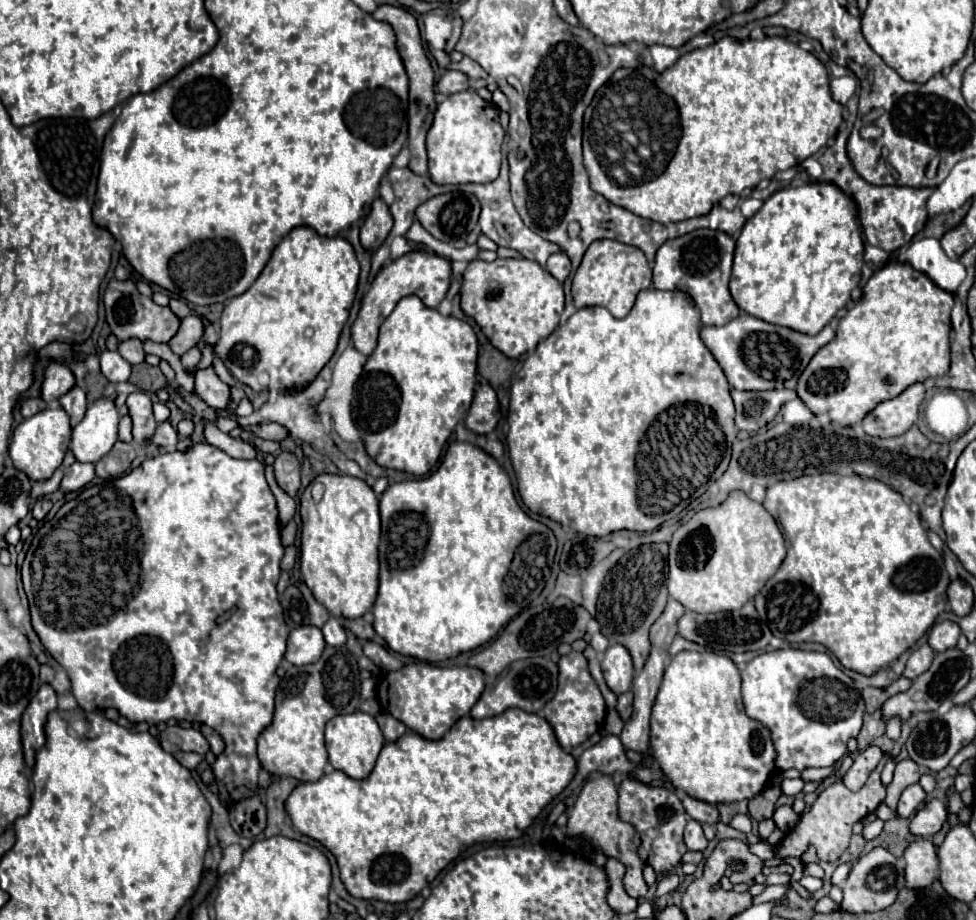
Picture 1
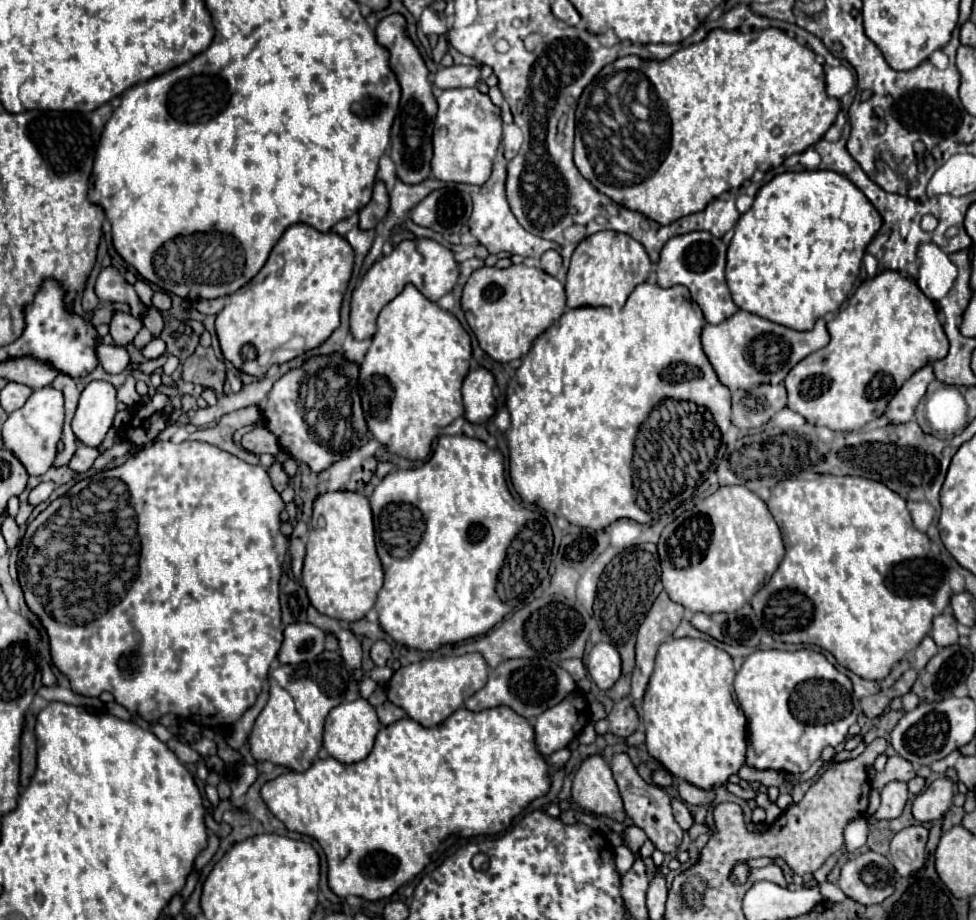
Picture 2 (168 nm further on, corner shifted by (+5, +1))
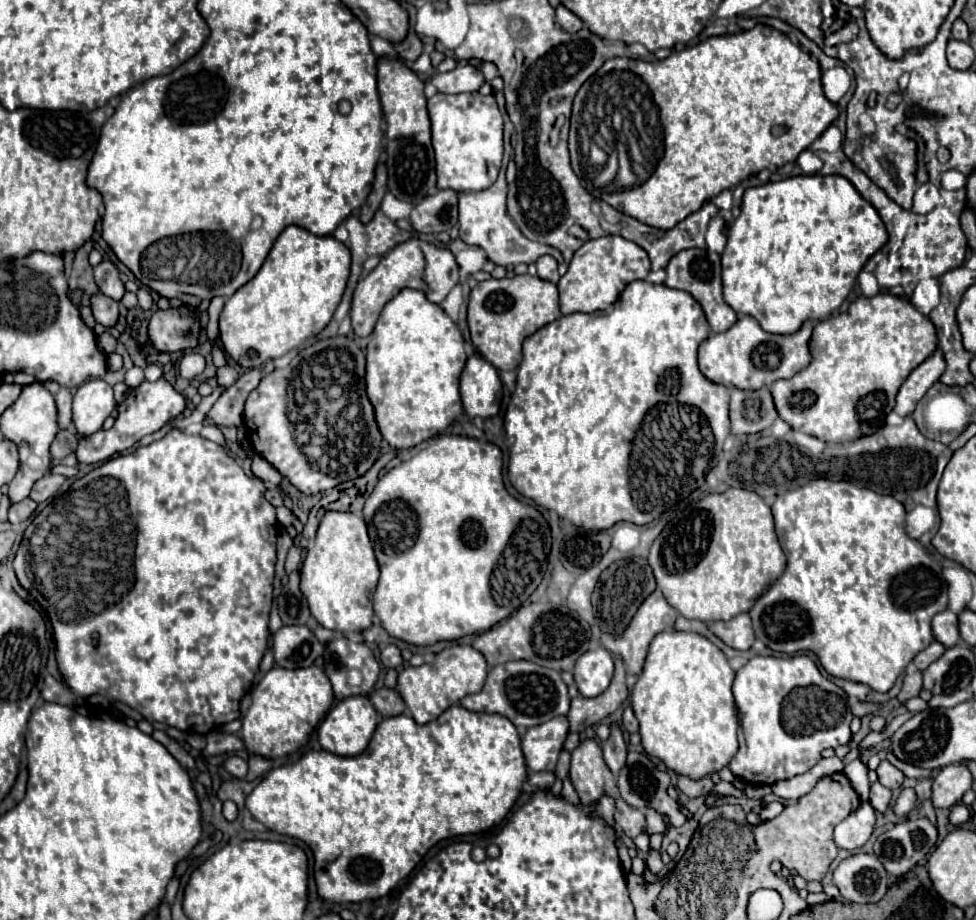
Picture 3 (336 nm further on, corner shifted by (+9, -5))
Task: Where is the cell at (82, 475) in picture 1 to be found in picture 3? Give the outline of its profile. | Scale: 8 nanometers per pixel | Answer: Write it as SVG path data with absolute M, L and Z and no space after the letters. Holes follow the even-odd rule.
M158 379L154 383L144 381L140 387L130 389L126 399L118 405L118 417L110 431L96 431L94 435L82 437L78 441L76 459L78 459L78 463L86 463L86 465L108 461L114 453L122 453L122 451L130 449L144 435L150 435L150 433L162 429L168 421L176 419L182 411L184 411L184 397L180 393L176 393L168 381L164 381L164 379ZM134 391L138 391L138 395Z

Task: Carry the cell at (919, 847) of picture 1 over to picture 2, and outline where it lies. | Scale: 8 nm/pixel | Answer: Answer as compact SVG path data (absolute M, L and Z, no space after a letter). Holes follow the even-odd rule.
M922 823L904 827L892 837L890 857L894 869L902 877L908 877L910 873L918 871L924 865L926 841L928 841L928 829Z

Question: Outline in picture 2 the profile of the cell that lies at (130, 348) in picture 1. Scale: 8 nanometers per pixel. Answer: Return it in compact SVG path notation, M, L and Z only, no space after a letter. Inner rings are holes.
M116 311L112 315L112 321L110 321L110 335L112 335L116 345L126 345L126 343L130 343L136 337L140 327L142 327L140 319L132 317L130 313Z

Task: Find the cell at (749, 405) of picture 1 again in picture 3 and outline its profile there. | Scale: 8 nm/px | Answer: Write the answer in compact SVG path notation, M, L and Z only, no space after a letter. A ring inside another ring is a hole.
M732 387L730 389L730 421L732 433L758 433L774 423L778 411L772 401L772 393L768 387L758 391L742 391Z

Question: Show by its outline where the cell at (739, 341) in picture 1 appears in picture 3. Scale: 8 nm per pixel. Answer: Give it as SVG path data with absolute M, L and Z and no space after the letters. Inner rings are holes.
M740 315L738 321L724 333L712 333L698 347L700 371L706 379L724 387L738 387L744 391L754 391L760 387L770 387L778 379L788 379L812 361L810 337L814 323L806 321L794 335L772 335L766 333L758 321L750 315Z

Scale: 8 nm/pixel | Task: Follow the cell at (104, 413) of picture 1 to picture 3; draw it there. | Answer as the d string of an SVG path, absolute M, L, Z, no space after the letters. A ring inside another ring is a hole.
M90 379L78 387L74 395L72 423L80 437L88 437L102 429L102 423L116 407L112 387L102 379Z

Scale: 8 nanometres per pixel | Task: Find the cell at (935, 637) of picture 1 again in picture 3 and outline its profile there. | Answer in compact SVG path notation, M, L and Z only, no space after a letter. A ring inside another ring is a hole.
M942 611L932 619L932 633L944 647L954 647L958 643L958 617L952 611Z

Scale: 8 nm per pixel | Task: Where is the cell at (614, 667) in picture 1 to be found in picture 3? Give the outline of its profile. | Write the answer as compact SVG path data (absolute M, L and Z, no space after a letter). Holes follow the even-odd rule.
M606 649L586 651L578 659L578 689L584 697L598 697L610 685L614 675L614 661Z

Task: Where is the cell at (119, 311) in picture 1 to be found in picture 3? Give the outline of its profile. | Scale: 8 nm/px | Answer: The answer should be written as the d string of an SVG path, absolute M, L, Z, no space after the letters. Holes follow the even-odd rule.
M102 261L96 269L94 269L94 281L98 285L98 291L114 301L120 301L126 293L124 283L118 277L118 269L110 263L110 261Z

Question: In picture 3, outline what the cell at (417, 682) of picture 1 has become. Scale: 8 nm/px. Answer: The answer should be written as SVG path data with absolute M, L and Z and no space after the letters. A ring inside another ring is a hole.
M456 645L438 653L432 663L400 671L394 691L404 699L414 721L424 725L438 719L448 707L458 705L462 697L478 693L482 689L486 675L488 675L488 665L486 659L482 659L482 653L474 651L470 645Z

